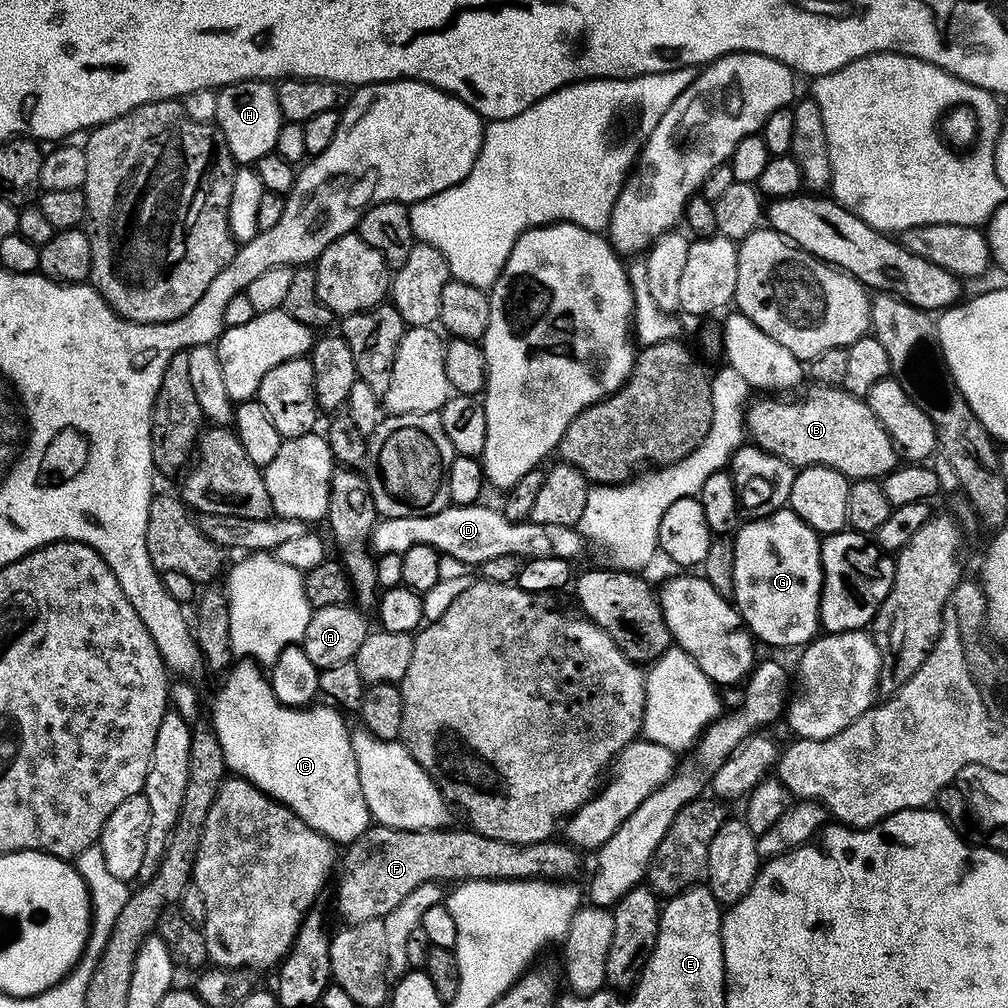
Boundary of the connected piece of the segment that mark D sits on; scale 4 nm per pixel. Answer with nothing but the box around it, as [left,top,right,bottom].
[371,505,586,566]

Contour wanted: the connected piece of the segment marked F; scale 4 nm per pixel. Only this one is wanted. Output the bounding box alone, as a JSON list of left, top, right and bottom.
[336,826,577,924]

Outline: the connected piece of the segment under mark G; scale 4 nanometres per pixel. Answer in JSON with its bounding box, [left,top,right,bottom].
[731,506,823,649]

